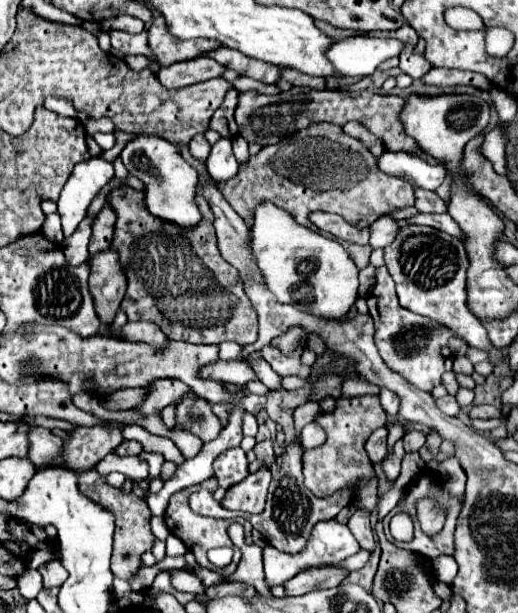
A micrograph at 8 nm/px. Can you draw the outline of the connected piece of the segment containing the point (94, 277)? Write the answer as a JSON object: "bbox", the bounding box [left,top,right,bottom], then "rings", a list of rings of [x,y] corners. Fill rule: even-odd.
{"bbox":[90,249,128,323],"rings":[[[114,249],[100,251],[90,259],[90,291],[102,323],[110,323],[114,319],[126,295],[126,285],[128,281]]]}

